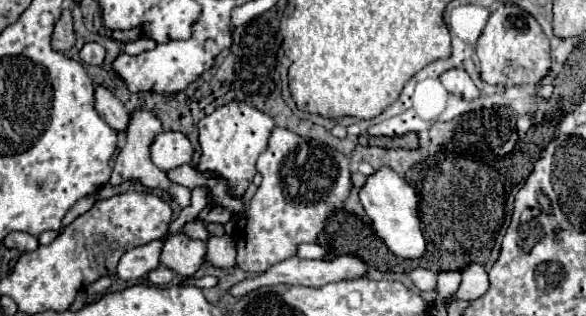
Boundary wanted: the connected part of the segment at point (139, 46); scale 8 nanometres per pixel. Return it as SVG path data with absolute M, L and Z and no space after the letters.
M140 35L136 41L125 44L124 52L130 56L139 55L146 51L146 49L150 49L150 43L156 43L156 41L150 39L150 37L146 37L146 35Z

